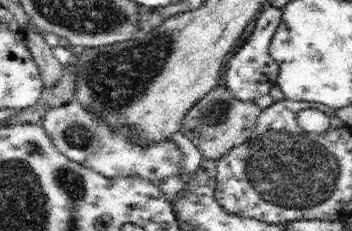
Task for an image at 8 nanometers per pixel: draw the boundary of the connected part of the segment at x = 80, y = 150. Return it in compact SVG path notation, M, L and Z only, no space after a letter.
M75 99L58 108L48 109L41 120L41 126L61 154L106 178L138 176L159 186L163 181L176 177L181 172L182 150L179 150L172 140L156 144L131 142L129 135L133 130L129 128L126 128L126 131L110 130L108 124L97 120L92 113L88 113L88 110L82 107L80 101Z

